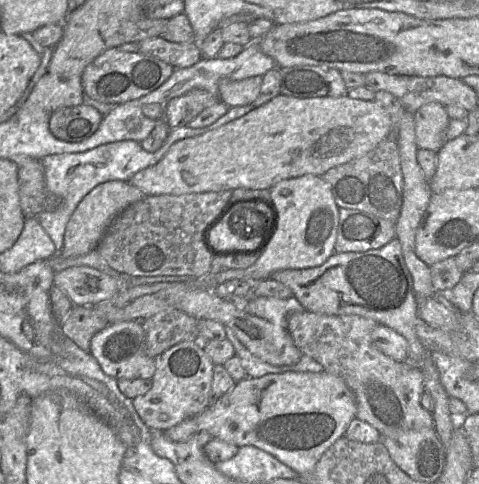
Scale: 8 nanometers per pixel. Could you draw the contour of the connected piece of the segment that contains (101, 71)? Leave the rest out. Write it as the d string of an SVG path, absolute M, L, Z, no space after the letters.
M115 47L104 51L86 66L81 82L84 93L90 98L120 105L157 89L172 75L174 69L157 57L140 52L125 52Z

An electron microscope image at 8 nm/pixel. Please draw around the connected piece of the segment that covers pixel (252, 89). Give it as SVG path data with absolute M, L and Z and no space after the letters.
M262 76L238 81L224 78L219 83L219 99L229 107L251 104L260 93L262 81Z

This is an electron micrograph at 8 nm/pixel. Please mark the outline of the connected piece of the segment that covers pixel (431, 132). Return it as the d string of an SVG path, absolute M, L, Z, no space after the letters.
M439 103L423 105L414 113L416 143L418 149L438 153L446 142L446 130L450 117Z

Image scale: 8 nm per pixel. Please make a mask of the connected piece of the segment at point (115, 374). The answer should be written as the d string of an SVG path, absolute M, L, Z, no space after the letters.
M140 320L109 324L91 339L89 353L101 370L108 376L119 379L149 379L156 369L156 358L149 356L145 348L145 335Z

